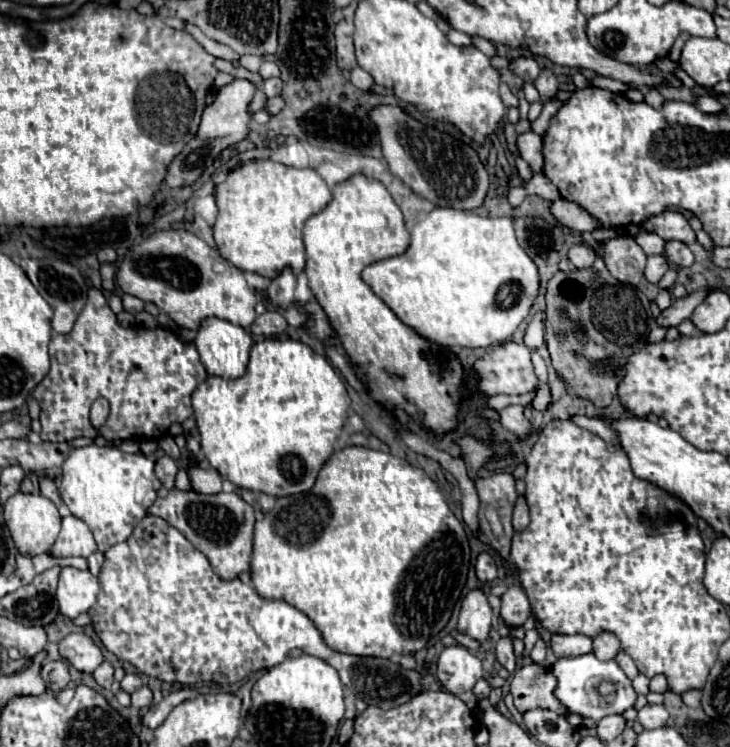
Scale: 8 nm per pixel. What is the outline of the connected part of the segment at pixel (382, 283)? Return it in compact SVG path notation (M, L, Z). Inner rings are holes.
M435 207L413 225L411 243L403 255L367 265L361 277L407 327L447 349L505 343L527 317L539 291L537 267L519 247L511 217L491 219L445 207Z

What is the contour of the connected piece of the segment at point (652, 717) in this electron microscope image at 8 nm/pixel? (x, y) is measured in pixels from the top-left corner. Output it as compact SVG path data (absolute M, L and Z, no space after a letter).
M645 705L643 709L639 709L639 715L637 715L637 721L645 729L663 727L667 719L669 719L669 711L665 709L665 705Z

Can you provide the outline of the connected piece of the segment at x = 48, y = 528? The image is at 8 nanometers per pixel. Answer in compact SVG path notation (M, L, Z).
M19 491L7 499L3 511L5 511L5 523L11 531L13 543L21 555L41 555L51 551L51 545L55 543L55 537L59 535L61 529L61 515L55 503L51 503L41 495L25 495Z

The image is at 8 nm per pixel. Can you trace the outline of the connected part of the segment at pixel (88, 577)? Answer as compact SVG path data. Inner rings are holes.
M63 567L57 587L57 601L61 615L75 619L89 611L99 595L99 581L89 571Z

